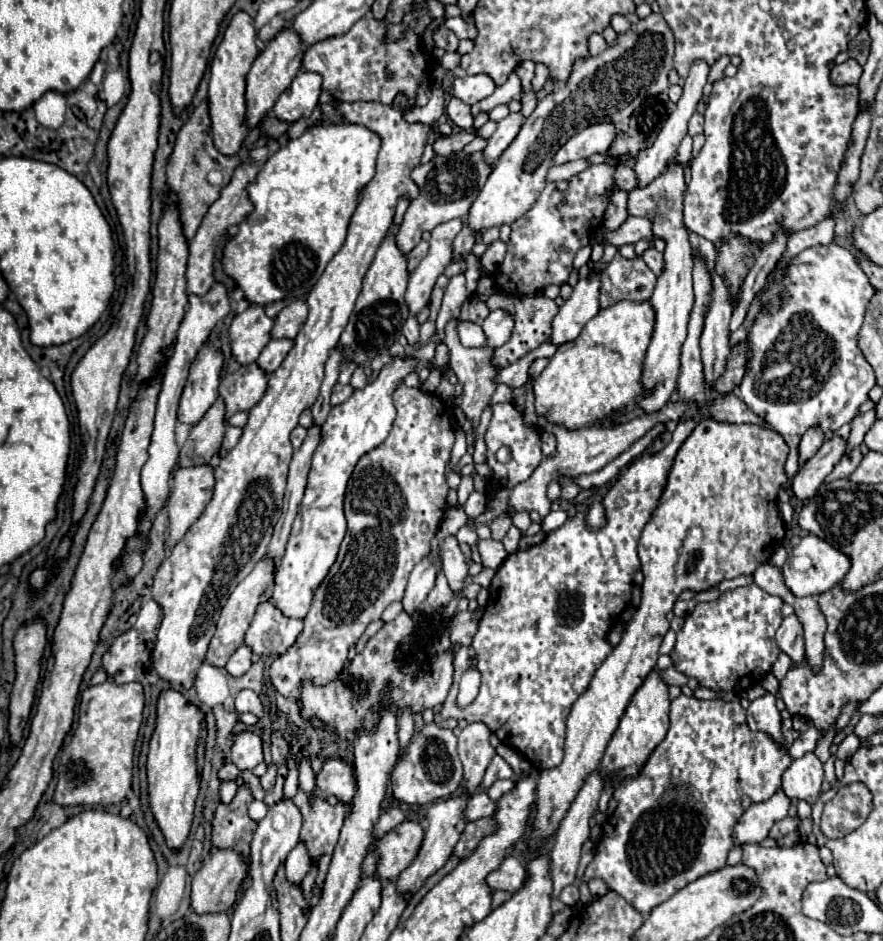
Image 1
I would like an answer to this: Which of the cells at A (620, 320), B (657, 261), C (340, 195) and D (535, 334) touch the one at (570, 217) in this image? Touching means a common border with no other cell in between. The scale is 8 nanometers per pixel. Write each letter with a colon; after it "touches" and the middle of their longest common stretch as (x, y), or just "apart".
A: apart
B: apart
C: apart
D: touches (528, 295)

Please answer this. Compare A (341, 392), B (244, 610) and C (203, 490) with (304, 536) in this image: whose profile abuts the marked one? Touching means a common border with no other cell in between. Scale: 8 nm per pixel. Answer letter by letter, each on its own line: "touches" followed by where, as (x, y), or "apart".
A: touches (344, 401)
B: touches (274, 581)
C: apart

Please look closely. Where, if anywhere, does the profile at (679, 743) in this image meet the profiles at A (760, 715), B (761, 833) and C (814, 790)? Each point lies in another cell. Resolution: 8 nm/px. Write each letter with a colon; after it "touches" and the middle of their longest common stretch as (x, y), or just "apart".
A: touches (761, 732)
B: touches (746, 810)
C: touches (784, 772)

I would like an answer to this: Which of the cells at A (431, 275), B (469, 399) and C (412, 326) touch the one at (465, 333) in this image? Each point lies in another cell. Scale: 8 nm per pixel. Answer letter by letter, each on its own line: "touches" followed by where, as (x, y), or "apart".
A: apart
B: touches (464, 345)
C: apart

